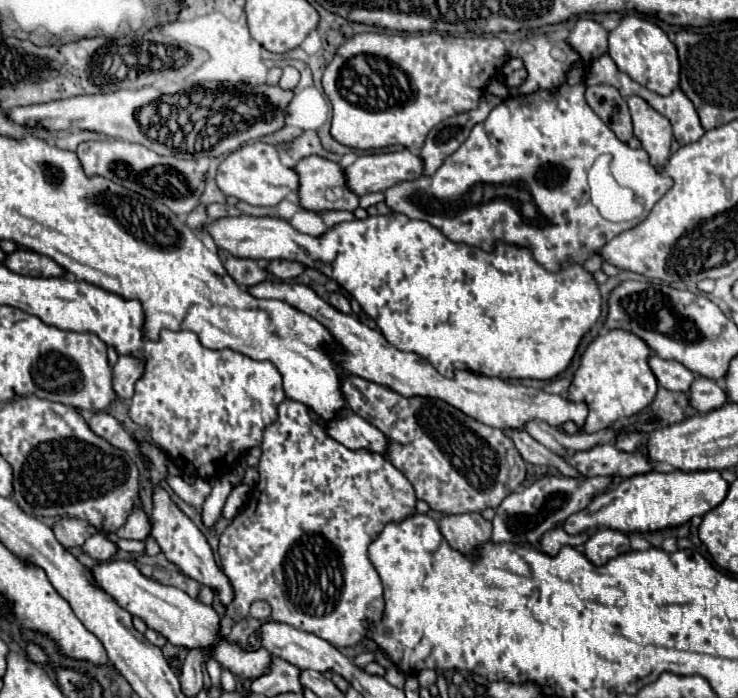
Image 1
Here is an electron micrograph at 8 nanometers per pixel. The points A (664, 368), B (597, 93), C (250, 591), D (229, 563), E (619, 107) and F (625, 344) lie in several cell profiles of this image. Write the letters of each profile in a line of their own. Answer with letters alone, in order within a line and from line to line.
A
B E
C D
F

